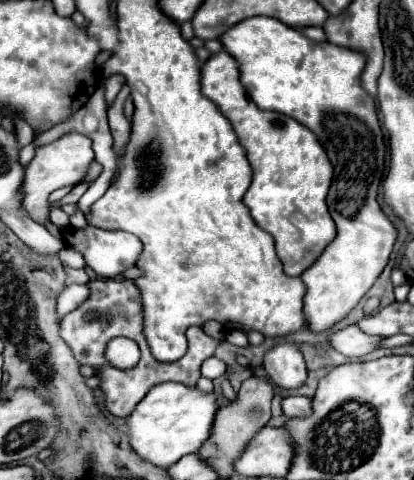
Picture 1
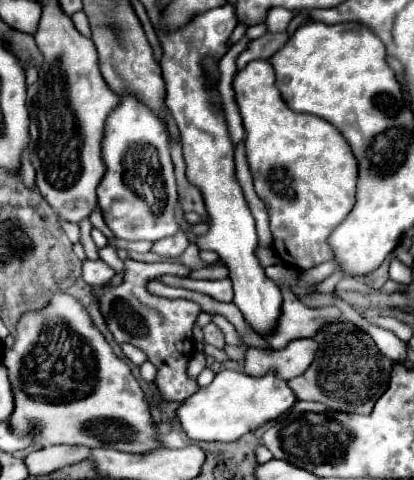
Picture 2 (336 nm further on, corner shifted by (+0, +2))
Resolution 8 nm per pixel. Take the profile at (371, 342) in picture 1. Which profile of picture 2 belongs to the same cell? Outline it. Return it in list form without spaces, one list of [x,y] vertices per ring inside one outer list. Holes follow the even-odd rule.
[[[296,339],[280,351],[264,351],[250,347],[244,361],[244,373],[252,377],[264,377],[266,373],[274,371],[276,377],[288,381],[302,375],[310,367],[310,361],[314,361],[316,351],[318,345],[314,345],[314,339]]]

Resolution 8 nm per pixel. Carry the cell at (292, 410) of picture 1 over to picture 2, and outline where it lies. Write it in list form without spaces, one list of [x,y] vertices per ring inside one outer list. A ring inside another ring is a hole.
[[[220,371],[210,385],[200,387],[176,409],[176,417],[192,441],[236,441],[244,433],[278,419],[294,403],[294,393],[274,373],[256,379],[238,371]]]

